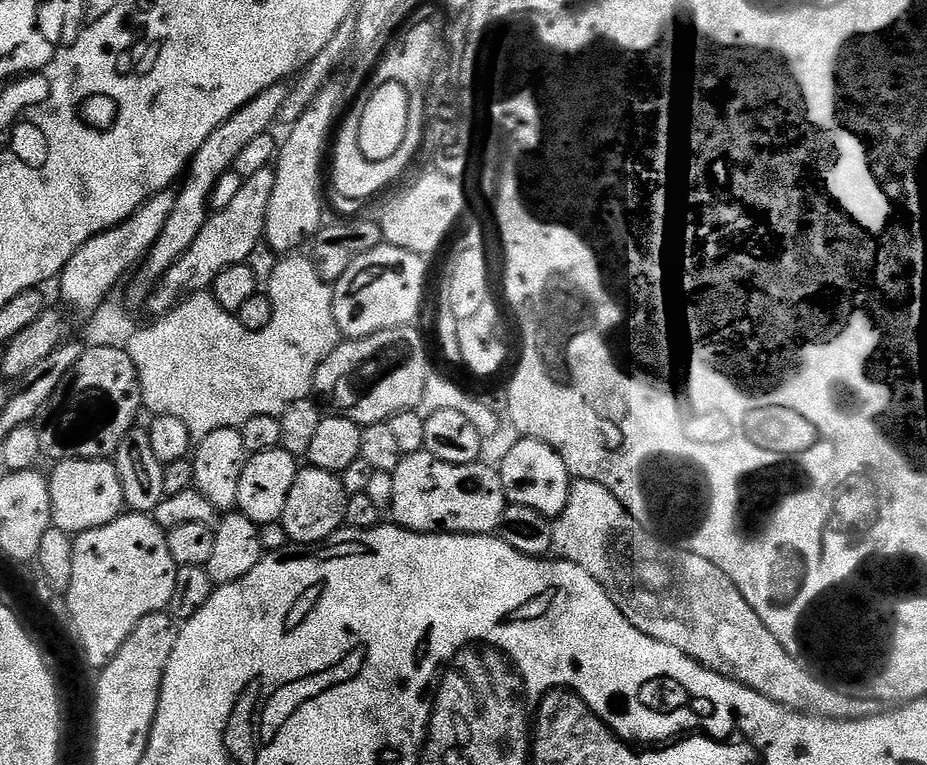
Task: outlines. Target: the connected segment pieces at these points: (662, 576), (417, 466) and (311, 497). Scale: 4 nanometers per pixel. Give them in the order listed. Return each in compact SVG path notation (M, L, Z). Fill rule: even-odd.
M577 479L569 483L566 510L552 520L552 552L559 559L582 566L582 570L604 587L624 617L642 630L642 634L658 642L666 642L666 646L676 646L692 660L732 677L785 708L829 720L865 720L867 716L877 715L877 701L858 700L842 694L802 667L800 661L784 649L782 642L766 630L762 618L758 618L750 602L742 598L738 586L734 586L734 582L730 582L714 562L706 562L706 558L698 558L698 554L690 554L657 538L626 511L606 486Z
M426 451L410 452L391 473L394 478L391 519L412 532L491 536L499 529L504 509L509 505L499 471L487 468L484 462L451 464Z
M311 466L301 467L294 478L294 486L290 486L286 510L282 510L278 522L286 530L293 545L320 544L345 527L348 497L337 473Z

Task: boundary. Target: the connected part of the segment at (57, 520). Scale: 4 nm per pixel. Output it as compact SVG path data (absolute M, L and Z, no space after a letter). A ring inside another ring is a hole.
M111 459L62 460L48 476L52 523L58 530L75 534L114 522L125 511L122 482Z

